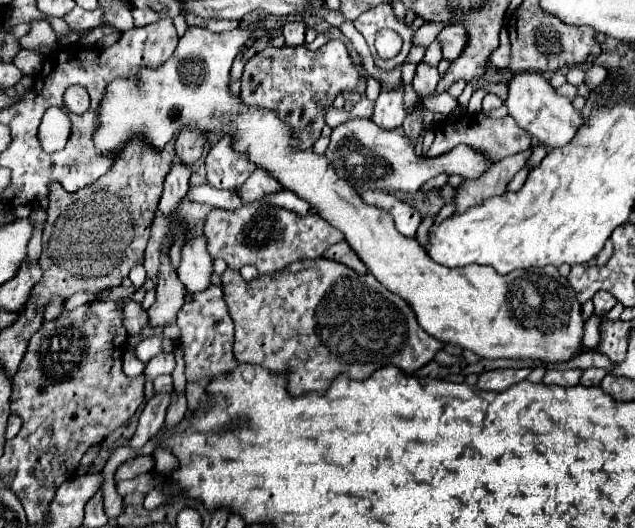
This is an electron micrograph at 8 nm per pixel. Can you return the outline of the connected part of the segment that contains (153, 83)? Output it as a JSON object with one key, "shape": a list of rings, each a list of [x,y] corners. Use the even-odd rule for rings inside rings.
{"shape":[[[189,27],[185,37],[179,39],[175,53],[157,69],[151,71],[143,67],[135,77],[121,77],[107,85],[105,97],[99,105],[97,113],[97,129],[93,133],[95,151],[99,155],[121,153],[123,147],[137,135],[141,141],[149,143],[153,149],[161,151],[173,137],[177,137],[183,129],[193,129],[197,133],[207,135],[207,143],[217,143],[223,137],[231,137],[233,149],[245,153],[247,159],[263,169],[273,179],[281,183],[283,189],[293,191],[297,197],[307,201],[311,209],[323,217],[329,225],[339,229],[345,235],[349,247],[359,255],[359,259],[367,265],[369,273],[385,285],[391,293],[403,297],[417,315],[419,325],[439,341],[455,343],[467,351],[483,359],[539,359],[545,363],[565,363],[577,357],[583,351],[583,325],[585,319],[581,315],[581,303],[575,297],[569,281],[559,275],[557,267],[539,267],[529,271],[515,271],[509,275],[499,275],[491,267],[467,265],[461,269],[443,267],[419,247],[417,239],[403,237],[393,223],[389,213],[361,201],[361,193],[341,179],[335,173],[335,167],[327,161],[325,155],[317,155],[313,149],[301,149],[299,139],[293,137],[293,129],[277,117],[277,113],[245,105],[239,95],[233,95],[229,89],[229,71],[235,55],[241,45],[249,41],[249,37],[261,38],[267,35],[265,30],[245,31],[233,29],[227,33],[211,33],[207,29]]]}

